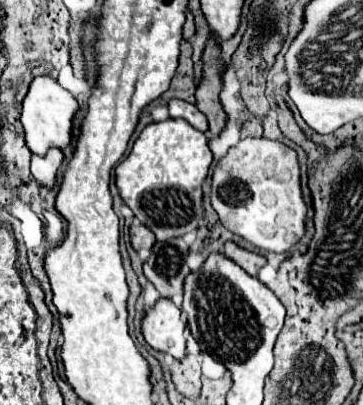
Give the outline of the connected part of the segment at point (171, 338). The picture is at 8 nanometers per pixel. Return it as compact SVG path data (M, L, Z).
M158 299L152 309L142 317L142 335L146 343L156 349L170 353L174 359L184 359L186 339L180 309L170 299Z

